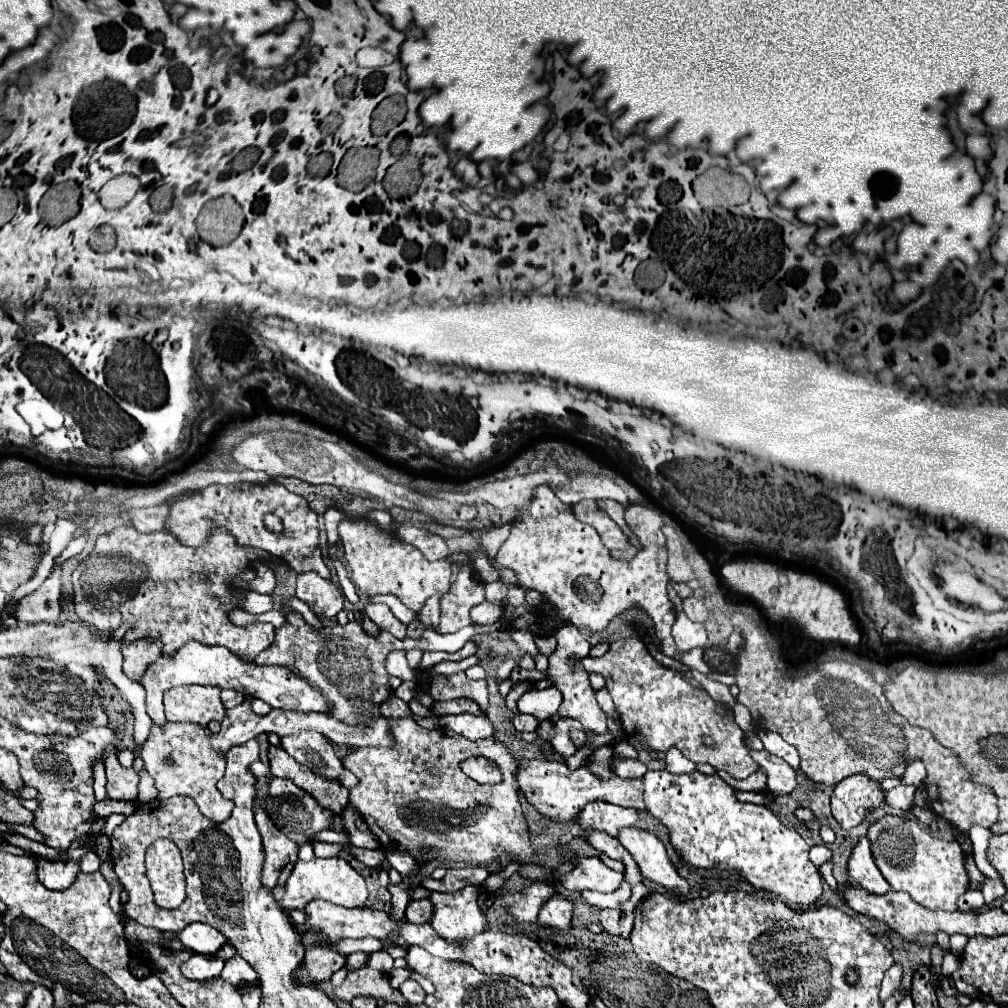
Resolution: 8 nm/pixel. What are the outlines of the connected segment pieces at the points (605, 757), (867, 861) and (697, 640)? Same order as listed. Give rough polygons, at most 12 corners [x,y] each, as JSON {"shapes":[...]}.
{"shapes":[[[602,745],[586,756],[584,766],[602,778],[615,774],[609,767],[613,748]],[[868,838],[848,862],[852,880],[870,894],[892,890],[872,858]],[[678,612],[672,635],[681,652],[706,644],[706,630]]]}

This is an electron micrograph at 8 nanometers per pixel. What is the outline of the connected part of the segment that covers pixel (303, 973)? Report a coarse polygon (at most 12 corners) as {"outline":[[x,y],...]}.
{"outline":[[326,946],[308,948],[294,978],[320,984],[344,968],[346,958]]}

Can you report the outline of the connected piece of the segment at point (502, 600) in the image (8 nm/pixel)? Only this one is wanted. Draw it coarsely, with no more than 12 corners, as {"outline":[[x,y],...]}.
{"outline":[[506,584],[485,585],[485,598],[492,604],[506,604]]}

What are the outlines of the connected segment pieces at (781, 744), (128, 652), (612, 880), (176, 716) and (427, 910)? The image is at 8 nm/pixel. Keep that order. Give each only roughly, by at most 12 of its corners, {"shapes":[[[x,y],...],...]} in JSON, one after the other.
{"shapes":[[[756,730],[764,748],[800,770],[800,756],[780,734]],[[136,640],[122,650],[124,674],[140,684],[160,656],[160,640]],[[578,858],[560,884],[568,890],[614,892],[624,880],[600,862]],[[218,686],[164,692],[168,722],[222,720]],[[412,900],[406,918],[412,924],[430,924],[432,902]]]}

